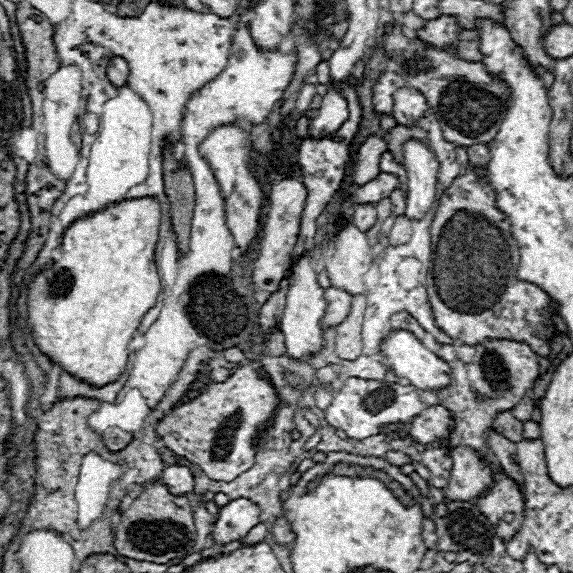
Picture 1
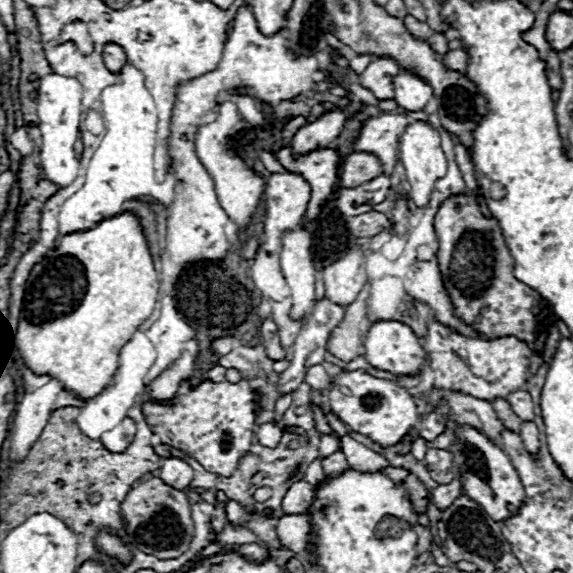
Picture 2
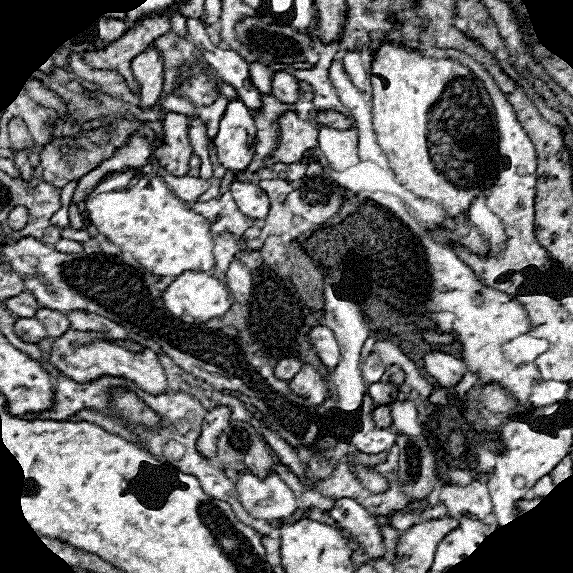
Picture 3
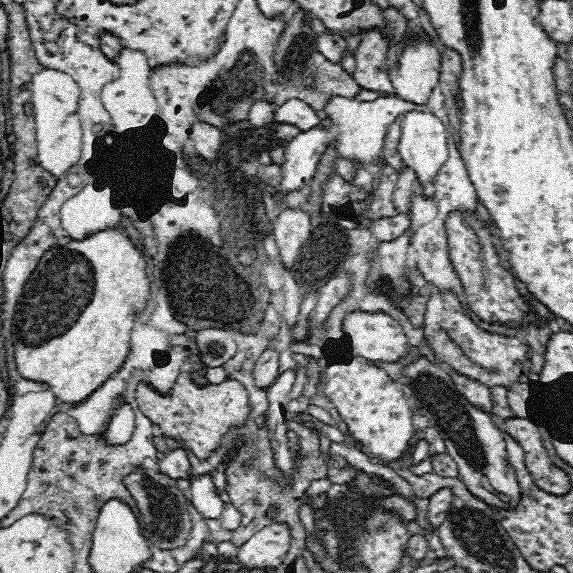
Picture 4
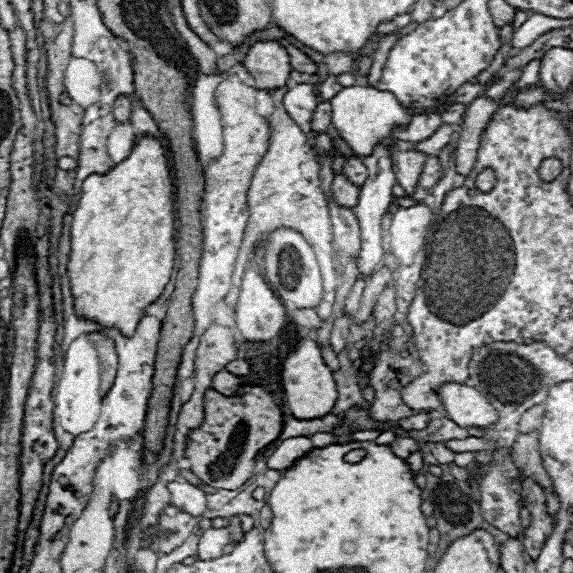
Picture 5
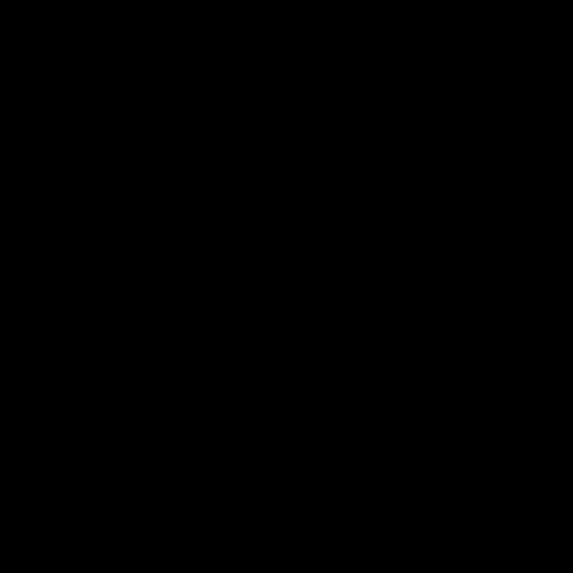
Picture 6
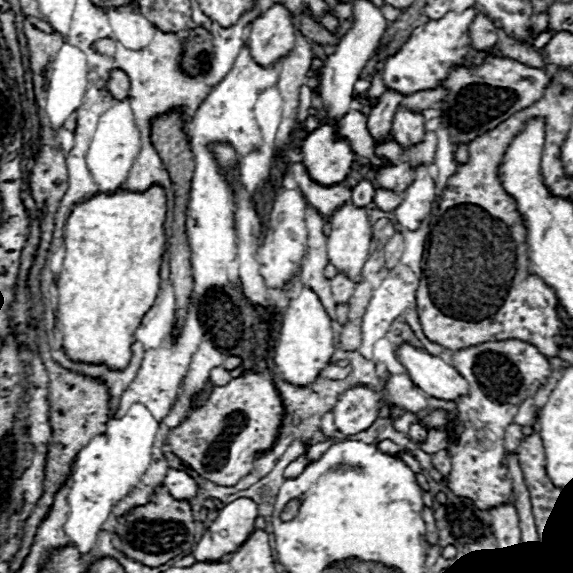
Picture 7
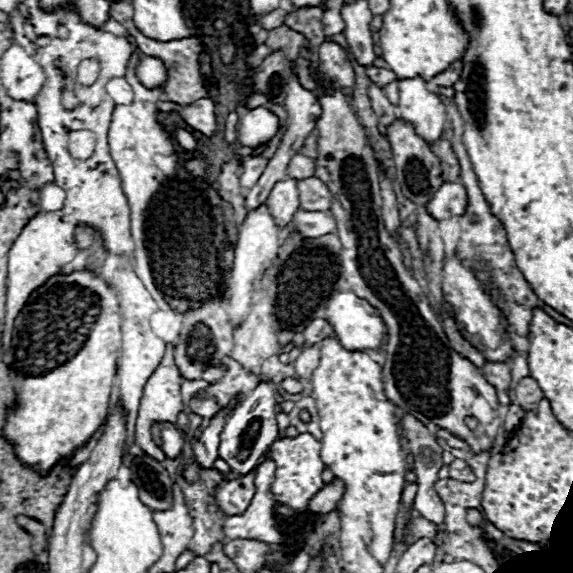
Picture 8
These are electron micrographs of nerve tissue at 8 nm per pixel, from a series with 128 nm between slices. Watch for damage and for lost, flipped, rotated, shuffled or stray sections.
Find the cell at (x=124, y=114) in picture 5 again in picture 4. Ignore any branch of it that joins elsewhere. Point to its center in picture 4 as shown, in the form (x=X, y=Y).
(x=111, y=46)

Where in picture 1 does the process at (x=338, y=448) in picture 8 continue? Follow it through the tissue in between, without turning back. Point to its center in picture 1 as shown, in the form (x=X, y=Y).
(x=363, y=406)

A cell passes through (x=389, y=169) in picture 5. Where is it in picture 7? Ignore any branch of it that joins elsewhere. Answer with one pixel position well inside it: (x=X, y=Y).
(x=381, y=118)

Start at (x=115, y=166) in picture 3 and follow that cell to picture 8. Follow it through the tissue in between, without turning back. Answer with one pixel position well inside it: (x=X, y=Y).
(x=327, y=500)

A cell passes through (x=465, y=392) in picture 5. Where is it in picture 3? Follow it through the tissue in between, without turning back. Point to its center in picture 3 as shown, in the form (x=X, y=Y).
(x=193, y=296)

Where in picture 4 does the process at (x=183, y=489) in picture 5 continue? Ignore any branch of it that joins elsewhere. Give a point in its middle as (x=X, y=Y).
(x=176, y=464)

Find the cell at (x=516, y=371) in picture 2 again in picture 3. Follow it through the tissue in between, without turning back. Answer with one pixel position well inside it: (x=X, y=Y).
(x=84, y=363)

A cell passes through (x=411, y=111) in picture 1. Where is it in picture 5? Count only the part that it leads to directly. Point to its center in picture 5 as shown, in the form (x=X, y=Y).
(x=408, y=165)

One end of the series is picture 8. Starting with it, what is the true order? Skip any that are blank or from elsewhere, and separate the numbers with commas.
8, 3, 4, 2, 1, 7, 5

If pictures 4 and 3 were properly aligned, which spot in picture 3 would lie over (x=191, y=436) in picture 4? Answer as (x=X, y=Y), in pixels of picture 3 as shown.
(x=279, y=109)

